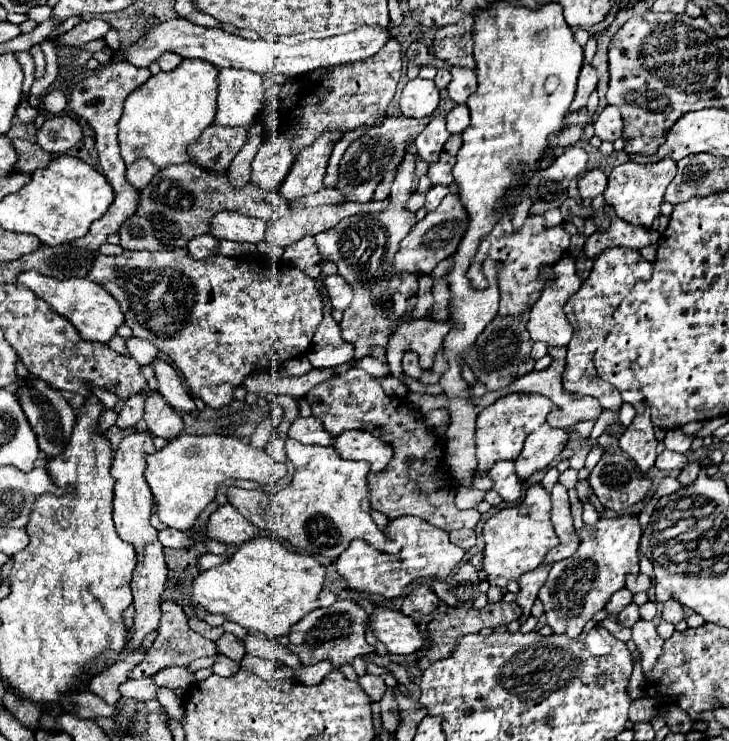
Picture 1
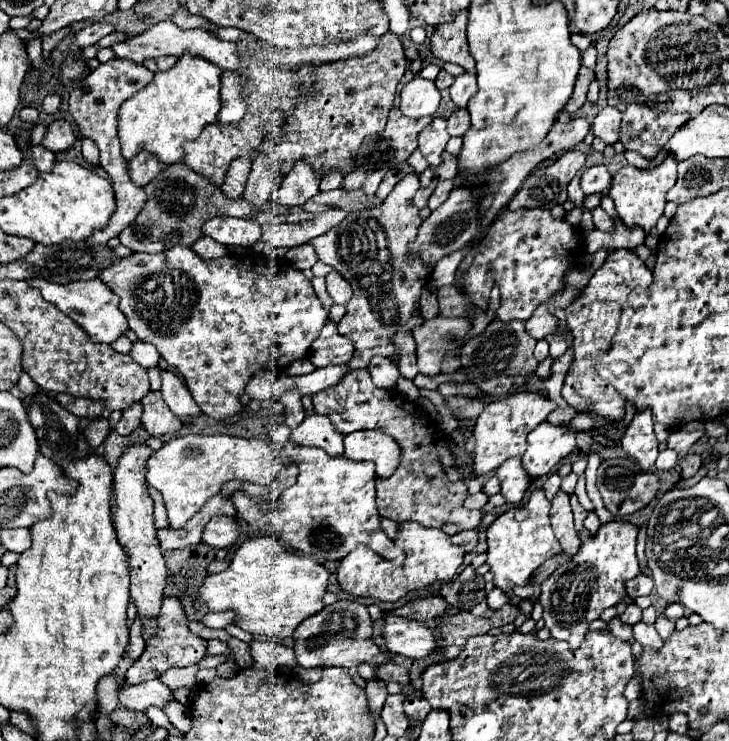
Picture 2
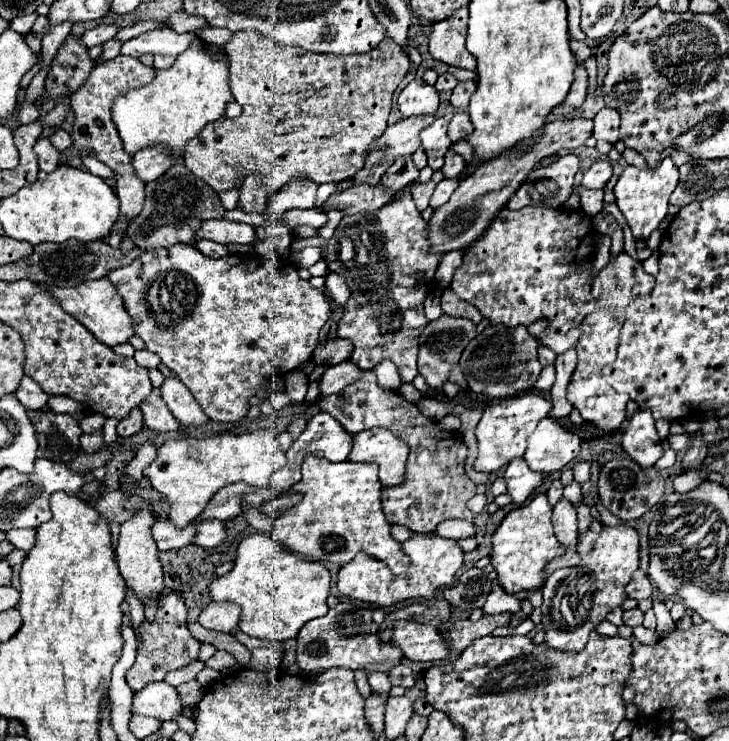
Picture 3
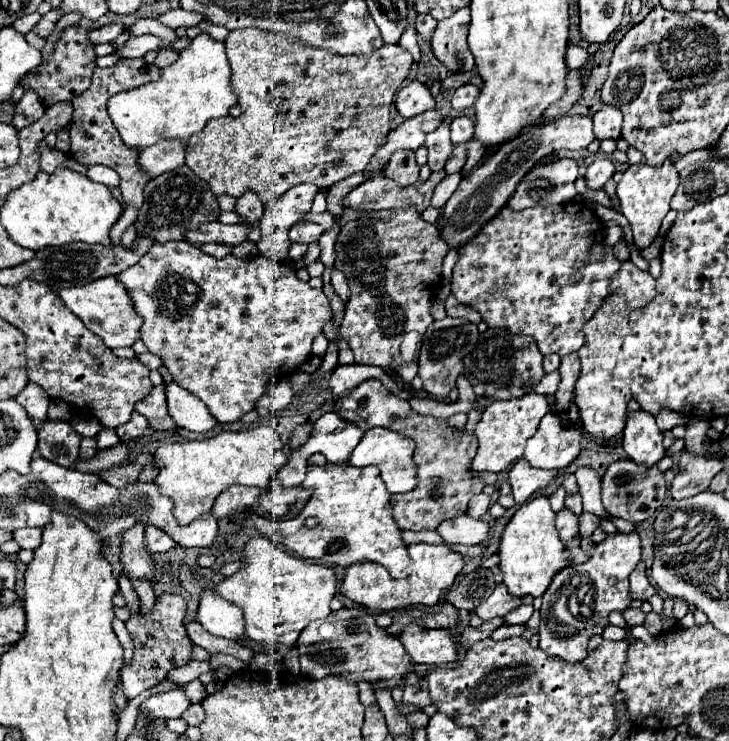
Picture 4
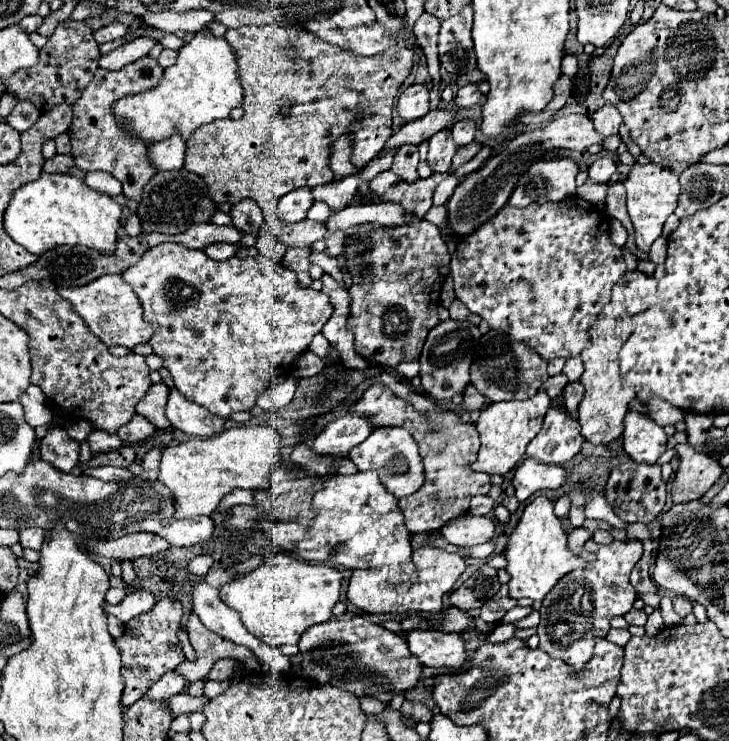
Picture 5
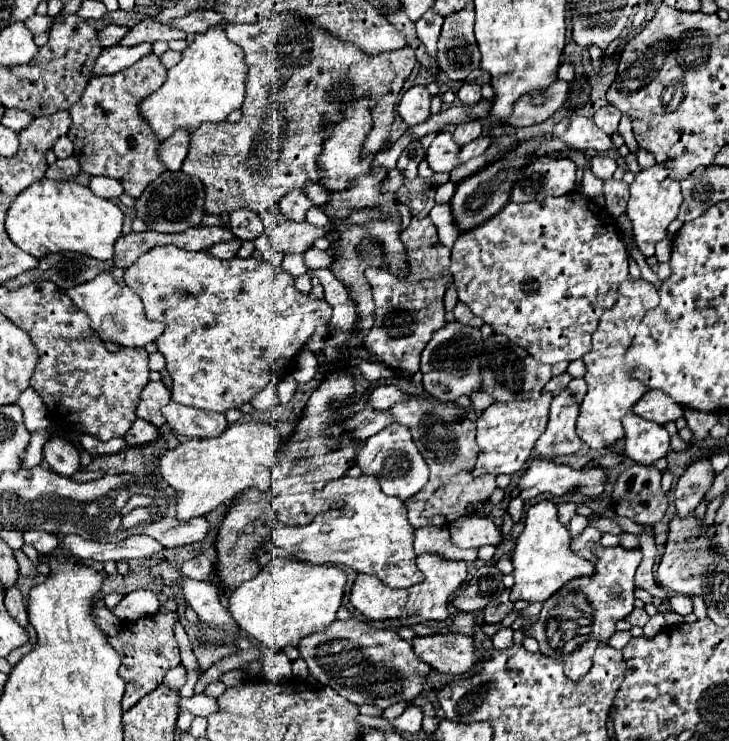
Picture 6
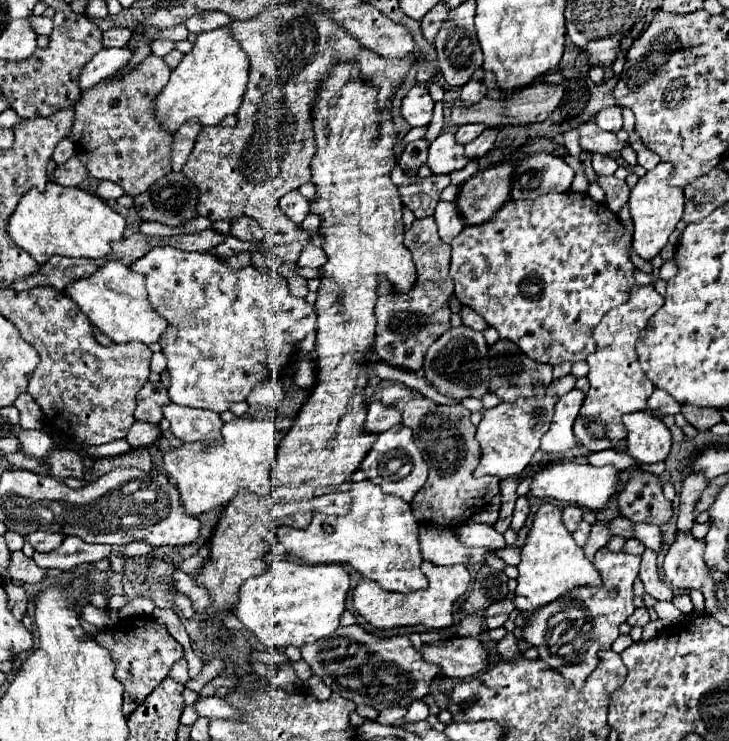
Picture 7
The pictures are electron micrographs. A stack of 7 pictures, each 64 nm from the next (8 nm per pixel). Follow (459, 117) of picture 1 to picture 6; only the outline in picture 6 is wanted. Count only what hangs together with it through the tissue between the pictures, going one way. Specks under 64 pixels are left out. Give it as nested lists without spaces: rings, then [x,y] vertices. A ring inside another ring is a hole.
[[[472,120],[472,122],[464,122],[464,124],[456,126],[454,140],[456,140],[456,144],[464,146],[464,144],[476,140],[480,134],[482,134],[482,124],[478,120]]]

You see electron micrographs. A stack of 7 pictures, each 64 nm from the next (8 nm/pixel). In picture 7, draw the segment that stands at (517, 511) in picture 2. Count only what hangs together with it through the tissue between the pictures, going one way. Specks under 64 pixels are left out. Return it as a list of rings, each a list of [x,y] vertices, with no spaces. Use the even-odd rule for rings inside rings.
[[[542,504],[534,516],[532,530],[522,548],[522,562],[518,564],[518,588],[514,606],[520,610],[524,620],[530,620],[536,610],[558,600],[572,588],[580,586],[600,586],[602,578],[594,564],[584,556],[582,548],[576,546],[572,534],[562,522],[562,512],[552,504]]]

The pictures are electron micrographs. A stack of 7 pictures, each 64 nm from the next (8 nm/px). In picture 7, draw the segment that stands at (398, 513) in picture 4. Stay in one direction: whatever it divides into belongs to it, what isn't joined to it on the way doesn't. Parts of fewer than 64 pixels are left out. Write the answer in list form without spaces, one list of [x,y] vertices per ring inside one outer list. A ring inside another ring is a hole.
[[[402,384],[384,386],[380,402],[402,412],[402,424],[412,428],[414,442],[428,464],[428,480],[410,502],[418,522],[456,528],[466,524],[476,510],[490,504],[490,500],[500,492],[500,480],[494,476],[472,476],[480,462],[480,446],[474,438],[476,426],[470,422],[470,410],[462,404],[440,406],[424,398],[418,390]]]

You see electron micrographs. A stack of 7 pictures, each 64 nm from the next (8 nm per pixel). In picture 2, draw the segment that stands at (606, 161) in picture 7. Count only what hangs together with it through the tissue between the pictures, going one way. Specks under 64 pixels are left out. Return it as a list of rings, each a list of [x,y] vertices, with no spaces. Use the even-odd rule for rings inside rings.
[[[598,164],[598,166],[592,166],[588,168],[584,174],[582,174],[582,190],[584,194],[594,194],[594,192],[604,192],[604,188],[610,184],[612,176],[608,172],[608,168],[604,164]]]

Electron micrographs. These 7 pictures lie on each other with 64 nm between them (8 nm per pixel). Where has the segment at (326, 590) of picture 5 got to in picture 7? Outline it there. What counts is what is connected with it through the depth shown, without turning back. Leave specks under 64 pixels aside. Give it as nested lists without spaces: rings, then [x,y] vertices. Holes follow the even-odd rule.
[[[290,560],[274,562],[266,568],[264,574],[246,580],[240,586],[240,602],[234,610],[236,618],[256,634],[256,638],[268,648],[286,648],[286,646],[304,646],[314,644],[320,638],[330,636],[340,626],[340,616],[346,610],[346,596],[350,590],[350,576],[342,564],[320,564],[308,566]]]

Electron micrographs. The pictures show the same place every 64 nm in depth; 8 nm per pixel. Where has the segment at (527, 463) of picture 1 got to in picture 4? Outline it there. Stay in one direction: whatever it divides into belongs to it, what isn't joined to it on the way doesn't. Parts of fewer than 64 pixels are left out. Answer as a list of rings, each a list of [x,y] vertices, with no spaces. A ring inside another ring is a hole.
[[[548,412],[538,432],[528,440],[524,458],[534,468],[562,470],[582,450],[582,432],[578,428],[566,428],[556,412]]]

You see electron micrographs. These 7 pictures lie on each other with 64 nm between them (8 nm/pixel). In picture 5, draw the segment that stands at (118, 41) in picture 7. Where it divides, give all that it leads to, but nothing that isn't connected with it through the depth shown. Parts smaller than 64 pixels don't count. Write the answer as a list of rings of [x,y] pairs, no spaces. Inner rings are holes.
[[[112,22],[108,26],[102,26],[94,32],[94,40],[98,44],[104,44],[104,42],[112,42],[116,38],[122,38],[124,34],[128,32],[128,26],[126,24],[120,24],[120,22]]]

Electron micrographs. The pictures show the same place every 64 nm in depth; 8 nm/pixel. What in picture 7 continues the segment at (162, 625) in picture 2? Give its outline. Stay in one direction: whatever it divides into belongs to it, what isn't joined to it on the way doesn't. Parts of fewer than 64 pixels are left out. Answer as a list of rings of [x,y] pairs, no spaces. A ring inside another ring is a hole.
[[[152,618],[122,620],[112,630],[98,632],[92,638],[100,646],[110,650],[110,654],[114,658],[114,664],[116,664],[114,676],[124,686],[124,716],[132,714],[132,710],[138,708],[142,704],[142,700],[146,700],[146,696],[150,696],[154,692],[154,688],[168,676],[174,662],[178,662],[184,656],[182,646],[168,634],[166,626],[158,624]]]

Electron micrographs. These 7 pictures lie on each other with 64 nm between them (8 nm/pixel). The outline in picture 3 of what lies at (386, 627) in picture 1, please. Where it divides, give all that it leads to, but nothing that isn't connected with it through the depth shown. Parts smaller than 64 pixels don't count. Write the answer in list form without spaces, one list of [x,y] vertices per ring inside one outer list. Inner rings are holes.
[[[400,620],[394,626],[392,642],[402,648],[406,658],[414,662],[434,662],[450,656],[450,648],[440,630],[428,624]]]

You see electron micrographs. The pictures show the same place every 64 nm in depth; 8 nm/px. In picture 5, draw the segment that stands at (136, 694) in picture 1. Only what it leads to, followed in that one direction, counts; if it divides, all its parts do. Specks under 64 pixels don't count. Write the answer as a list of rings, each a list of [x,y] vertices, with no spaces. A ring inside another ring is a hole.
[[[176,694],[168,700],[168,704],[170,704],[172,714],[178,716],[178,714],[188,714],[188,712],[202,712],[204,704],[208,704],[208,698],[204,696],[192,698],[190,694]]]

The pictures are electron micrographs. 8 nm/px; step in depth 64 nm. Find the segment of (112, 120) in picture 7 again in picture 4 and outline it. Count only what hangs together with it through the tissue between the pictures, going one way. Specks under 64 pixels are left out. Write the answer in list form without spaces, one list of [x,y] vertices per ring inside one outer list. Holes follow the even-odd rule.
[[[144,58],[120,60],[116,66],[96,68],[90,88],[72,100],[72,106],[74,106],[74,118],[70,124],[70,140],[72,140],[70,154],[72,154],[72,158],[82,166],[102,164],[102,166],[108,166],[114,172],[118,172],[120,192],[122,192],[124,200],[126,200],[126,204],[132,204],[136,208],[142,206],[142,190],[144,190],[146,182],[150,180],[150,176],[138,164],[140,150],[128,148],[126,144],[122,144],[120,134],[116,132],[116,128],[108,116],[106,102],[110,96],[114,96],[118,92],[144,86],[144,84],[154,82],[158,78],[160,78],[160,68],[156,68],[154,64],[148,64]]]

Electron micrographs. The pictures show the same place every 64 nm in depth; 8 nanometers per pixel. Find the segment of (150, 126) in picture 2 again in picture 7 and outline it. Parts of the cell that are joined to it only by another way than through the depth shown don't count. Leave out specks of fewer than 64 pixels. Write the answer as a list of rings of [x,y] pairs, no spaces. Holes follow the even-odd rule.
[[[216,28],[200,32],[194,48],[182,58],[180,66],[172,70],[170,82],[156,98],[156,116],[168,132],[176,132],[186,120],[196,118],[200,124],[220,124],[228,114],[236,114],[242,104],[250,74],[250,60],[240,48],[240,42],[232,38],[228,28]]]

